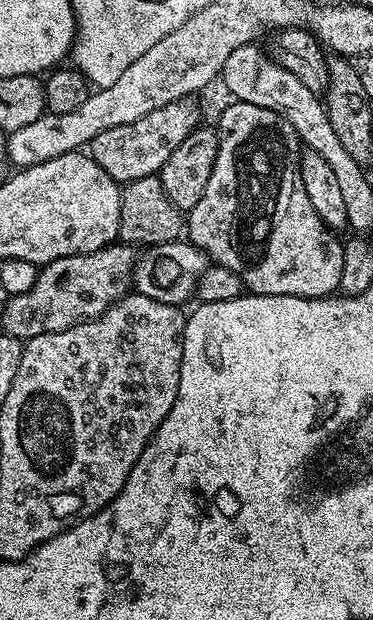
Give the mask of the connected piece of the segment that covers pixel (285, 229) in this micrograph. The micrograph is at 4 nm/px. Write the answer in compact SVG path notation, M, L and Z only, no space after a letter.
M236 100L228 103L230 106L221 114L221 126L219 125L219 137L217 139L217 155L215 156L215 166L211 168L211 180L207 180L207 188L199 196L199 204L187 212L187 238L194 246L199 247L209 258L210 263L231 268L235 276L239 276L242 287L246 291L257 296L299 296L300 298L328 298L336 295L341 288L341 277L343 276L343 252L345 247L342 239L328 226L319 220L319 212L311 208L311 200L307 196L307 188L303 188L301 171L295 165L298 161L298 151L293 151L293 146L289 142L298 141L295 128L287 124L283 116L271 112L271 108L259 108L259 104L247 104Z

